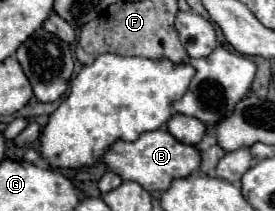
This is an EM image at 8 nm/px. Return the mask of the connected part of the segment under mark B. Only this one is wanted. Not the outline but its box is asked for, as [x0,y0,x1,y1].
[102,130,200,194]

